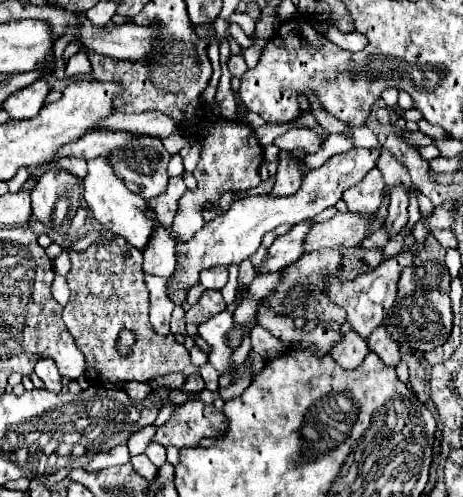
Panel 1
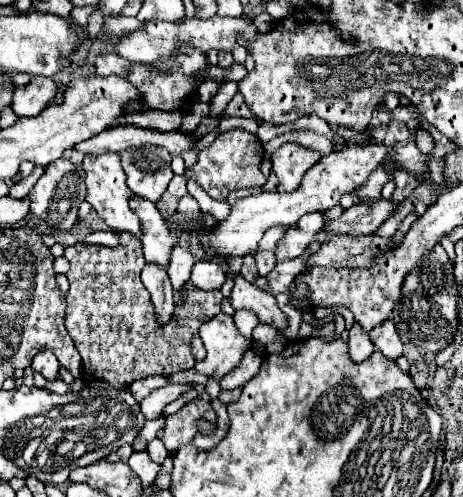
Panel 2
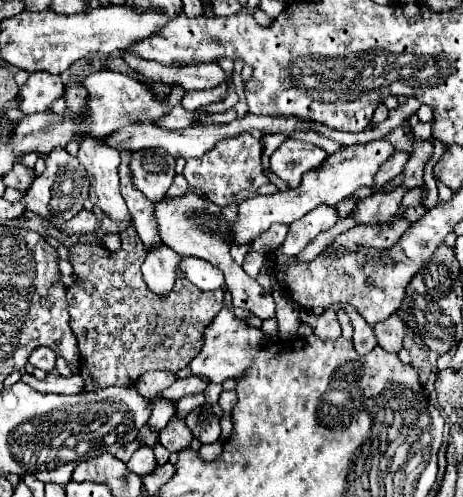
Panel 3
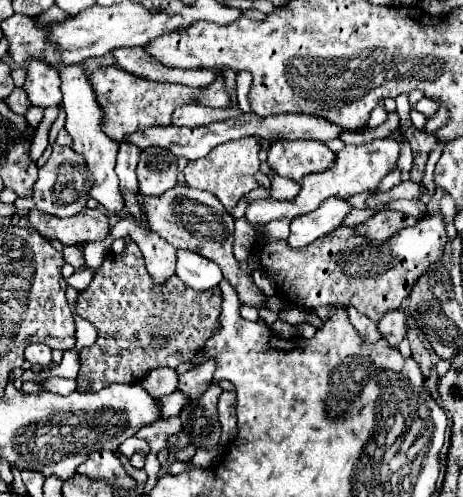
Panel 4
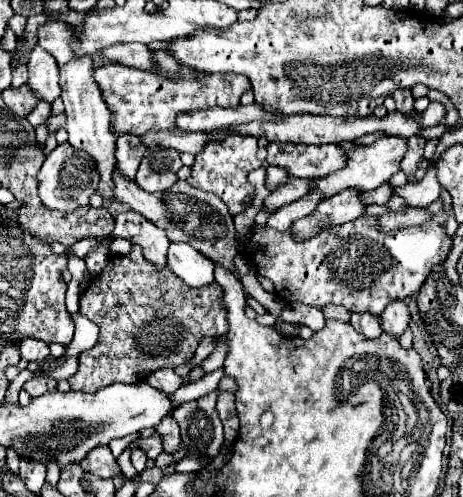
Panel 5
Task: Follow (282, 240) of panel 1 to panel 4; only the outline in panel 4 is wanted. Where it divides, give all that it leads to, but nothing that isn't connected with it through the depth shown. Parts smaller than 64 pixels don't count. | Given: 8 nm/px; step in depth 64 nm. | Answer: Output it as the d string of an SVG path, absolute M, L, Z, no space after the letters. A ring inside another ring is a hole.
M328 198L324 200L316 210L298 216L290 224L290 236L288 244L292 248L304 248L322 234L328 234L342 226L344 218L352 212L352 206L348 198Z

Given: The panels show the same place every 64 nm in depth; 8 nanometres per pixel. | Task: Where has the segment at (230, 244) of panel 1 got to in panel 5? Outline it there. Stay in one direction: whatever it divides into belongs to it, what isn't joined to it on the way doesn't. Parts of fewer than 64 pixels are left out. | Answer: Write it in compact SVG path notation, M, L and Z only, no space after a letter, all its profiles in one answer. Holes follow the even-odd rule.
M382 136L372 146L360 146L358 150L350 150L348 164L340 172L334 172L332 176L314 180L314 190L324 192L326 196L334 196L346 188L358 188L362 192L374 190L374 188L386 184L396 172L400 172L400 162L402 162L406 150L408 150L408 140L404 140L402 136Z

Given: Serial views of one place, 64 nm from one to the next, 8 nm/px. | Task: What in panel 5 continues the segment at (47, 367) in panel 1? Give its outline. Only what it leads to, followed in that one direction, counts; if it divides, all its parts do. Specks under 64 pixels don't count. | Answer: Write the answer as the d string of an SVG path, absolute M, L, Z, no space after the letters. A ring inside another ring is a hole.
M24 338L20 342L20 354L24 360L34 360L34 362L42 362L50 356L50 350L48 350L48 344L40 342L40 340L30 340L30 338Z

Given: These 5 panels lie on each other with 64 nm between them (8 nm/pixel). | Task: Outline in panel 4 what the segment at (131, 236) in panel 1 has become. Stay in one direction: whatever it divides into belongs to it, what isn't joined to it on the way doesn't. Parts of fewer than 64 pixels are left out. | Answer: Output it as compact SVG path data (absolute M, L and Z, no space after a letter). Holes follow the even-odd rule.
M60 64L58 72L62 80L60 88L64 94L62 106L66 110L66 130L72 136L72 148L86 158L88 168L94 174L94 186L90 190L90 196L96 198L108 212L118 214L124 206L124 198L120 196L120 188L118 188L118 176L114 172L118 142L104 134L104 128L102 128L104 112L96 100L96 94L92 92L92 84L90 84L90 78L86 76L84 66L82 64L70 64L70 66Z

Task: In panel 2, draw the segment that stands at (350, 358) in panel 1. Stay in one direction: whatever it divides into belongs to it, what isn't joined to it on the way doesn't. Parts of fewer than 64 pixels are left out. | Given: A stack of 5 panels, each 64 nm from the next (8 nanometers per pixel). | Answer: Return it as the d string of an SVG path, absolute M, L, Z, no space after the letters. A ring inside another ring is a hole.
M352 324L350 328L350 338L348 338L348 346L350 346L350 356L354 362L366 360L372 354L372 340L370 336L364 332L364 328L360 328L360 324Z

